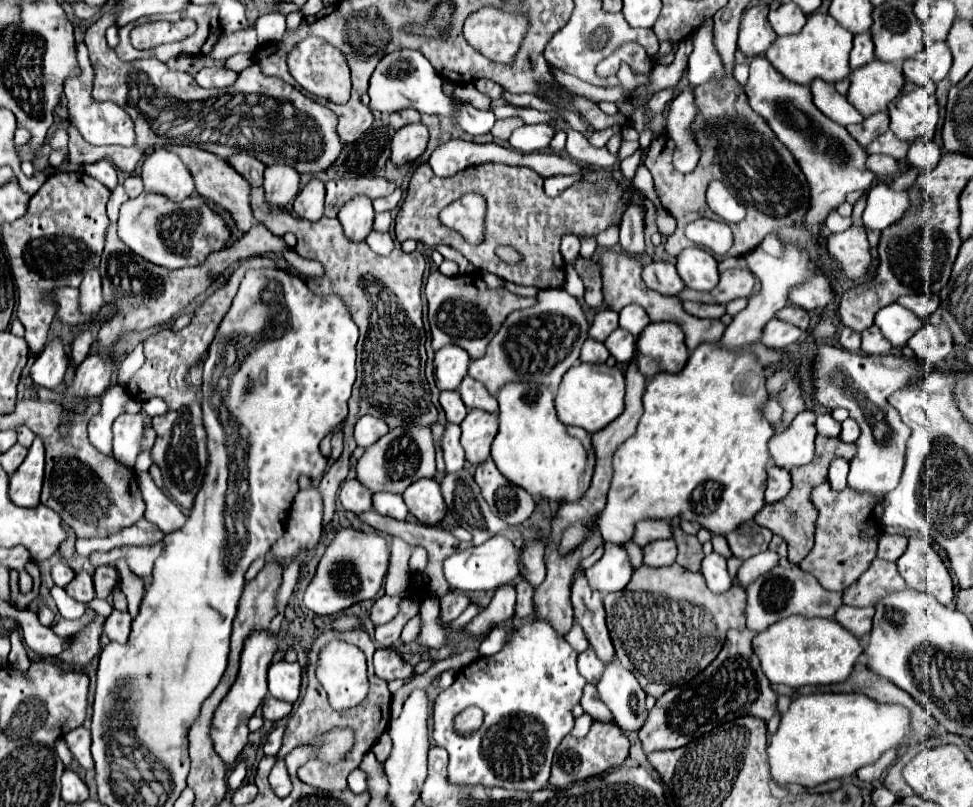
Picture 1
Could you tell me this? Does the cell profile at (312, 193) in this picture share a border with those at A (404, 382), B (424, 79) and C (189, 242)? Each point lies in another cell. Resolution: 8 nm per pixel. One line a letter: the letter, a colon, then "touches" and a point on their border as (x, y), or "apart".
A: touches (303, 217)
B: apart
C: apart

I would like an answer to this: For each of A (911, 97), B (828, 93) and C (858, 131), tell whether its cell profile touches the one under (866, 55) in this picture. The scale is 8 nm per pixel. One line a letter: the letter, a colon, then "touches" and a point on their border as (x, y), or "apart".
A: apart
B: apart
C: apart

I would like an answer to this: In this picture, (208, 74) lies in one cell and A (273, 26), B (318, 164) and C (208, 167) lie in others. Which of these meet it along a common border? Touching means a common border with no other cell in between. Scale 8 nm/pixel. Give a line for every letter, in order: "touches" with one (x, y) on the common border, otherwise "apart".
A: apart
B: touches (214, 87)
C: apart

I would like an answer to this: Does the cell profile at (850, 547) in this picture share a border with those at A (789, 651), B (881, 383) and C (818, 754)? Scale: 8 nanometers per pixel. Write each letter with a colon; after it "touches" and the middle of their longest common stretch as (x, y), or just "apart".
A: apart
B: touches (864, 494)
C: apart

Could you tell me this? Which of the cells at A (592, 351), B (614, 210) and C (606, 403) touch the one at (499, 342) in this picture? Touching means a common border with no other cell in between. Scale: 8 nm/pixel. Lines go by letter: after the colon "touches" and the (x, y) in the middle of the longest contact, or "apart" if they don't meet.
A: touches (581, 347)
B: touches (549, 287)
C: touches (564, 374)

